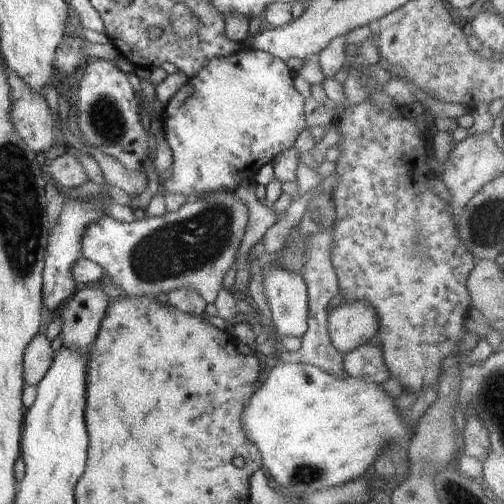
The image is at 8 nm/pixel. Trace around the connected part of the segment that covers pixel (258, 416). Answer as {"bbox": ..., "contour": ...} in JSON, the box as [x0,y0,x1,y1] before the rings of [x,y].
{"bbox":[241,363,413,501],"contour":[[[280,363],[270,370],[266,382],[248,399],[241,414],[241,425],[244,436],[259,450],[261,469],[269,482],[300,501],[312,493],[362,477],[376,455],[392,441],[403,447],[408,445],[413,434],[402,422],[394,400],[379,385],[364,378],[337,379],[314,365]]]}

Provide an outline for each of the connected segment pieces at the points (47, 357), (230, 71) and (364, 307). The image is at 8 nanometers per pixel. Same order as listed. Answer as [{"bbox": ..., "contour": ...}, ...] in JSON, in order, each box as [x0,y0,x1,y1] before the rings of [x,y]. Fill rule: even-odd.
[{"bbox":[23,333,54,385],"contour":[[[38,333],[25,348],[23,357],[23,379],[29,385],[37,385],[52,366],[54,352],[50,341]]]},{"bbox":[162,48,305,198],"contour":[[[241,48],[238,52],[225,57],[213,58],[195,77],[189,78],[186,84],[168,101],[164,107],[162,118],[164,124],[165,139],[173,150],[174,160],[172,165],[172,177],[164,180],[164,186],[170,193],[184,193],[188,198],[197,198],[204,192],[230,191],[234,192],[237,186],[244,181],[254,181],[260,168],[265,164],[272,163],[277,154],[294,147],[294,142],[304,128],[305,121],[305,98],[294,87],[294,73],[280,58],[273,57],[263,50]]]},{"bbox":[327,301,377,356],"contour":[[[366,301],[340,304],[327,316],[328,332],[336,350],[344,356],[377,338],[377,316]]]}]

